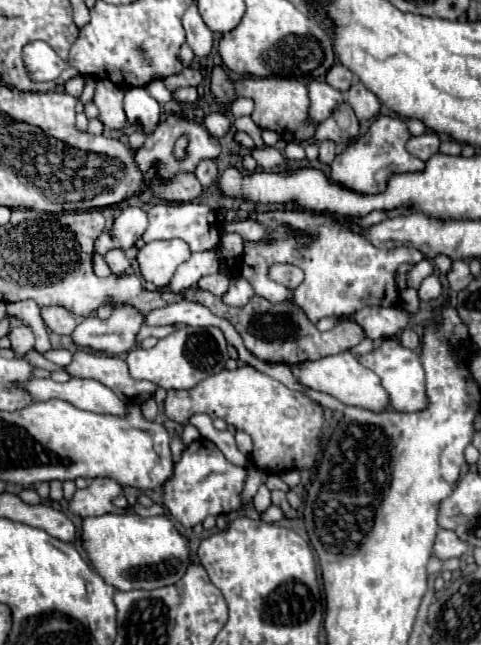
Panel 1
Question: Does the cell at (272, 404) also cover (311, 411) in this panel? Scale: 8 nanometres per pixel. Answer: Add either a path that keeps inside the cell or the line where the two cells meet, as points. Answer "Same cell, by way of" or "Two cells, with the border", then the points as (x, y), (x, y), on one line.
Same cell, by way of (295, 404)

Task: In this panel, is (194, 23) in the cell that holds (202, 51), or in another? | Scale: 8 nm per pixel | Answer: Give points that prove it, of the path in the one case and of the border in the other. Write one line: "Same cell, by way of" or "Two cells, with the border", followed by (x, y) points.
Same cell, by way of (202, 48)

